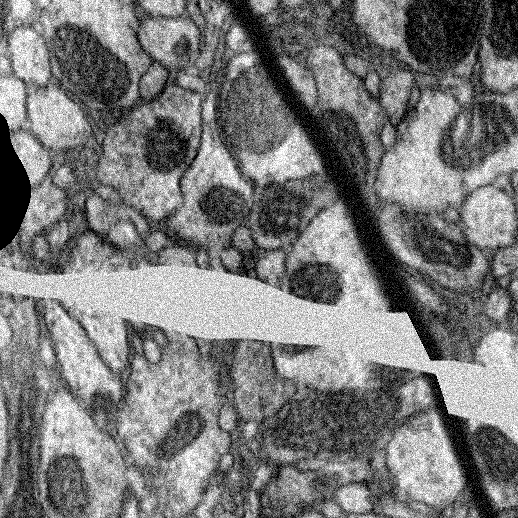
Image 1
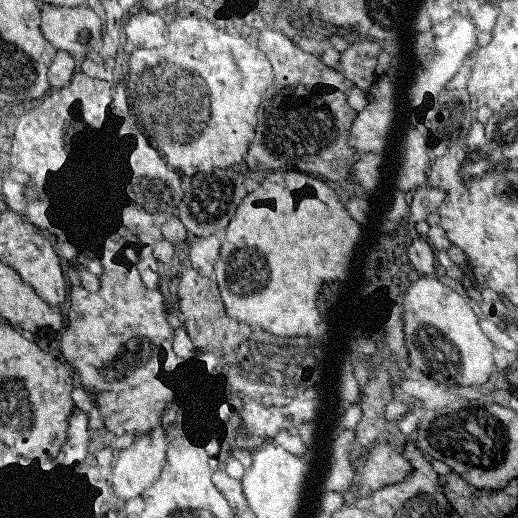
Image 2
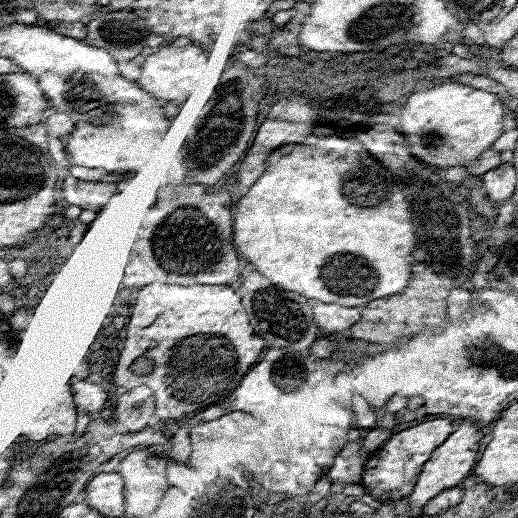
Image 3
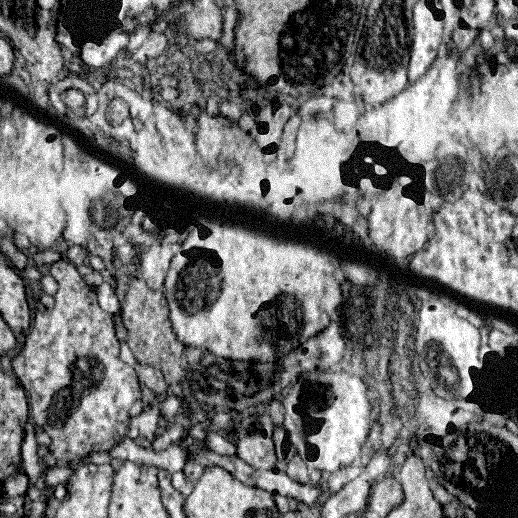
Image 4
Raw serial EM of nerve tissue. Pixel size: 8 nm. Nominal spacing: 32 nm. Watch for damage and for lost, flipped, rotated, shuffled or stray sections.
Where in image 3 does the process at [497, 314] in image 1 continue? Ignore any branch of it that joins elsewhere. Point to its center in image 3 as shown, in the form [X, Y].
[290, 47]

